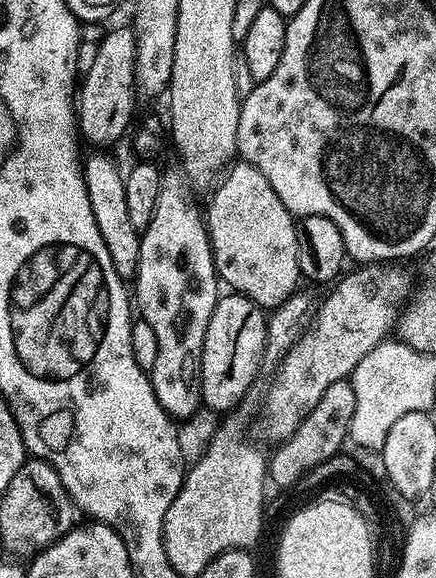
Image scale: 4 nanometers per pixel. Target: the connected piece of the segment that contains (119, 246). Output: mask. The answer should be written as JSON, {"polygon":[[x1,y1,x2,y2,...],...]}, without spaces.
{"polygon":[[91,153,95,155,86,156,83,165,83,176,85,185,89,189,89,205,93,205,93,217,97,217,97,229,101,229,101,241,105,241,105,249,109,249,109,257,113,260,113,269,117,269,117,277,124,281,134,280,137,273,137,265,141,257,141,241,139,240,141,231,133,225,133,220,129,218,129,208,125,206,125,185,123,184,125,175,119,167,110,159,107,153]]}

